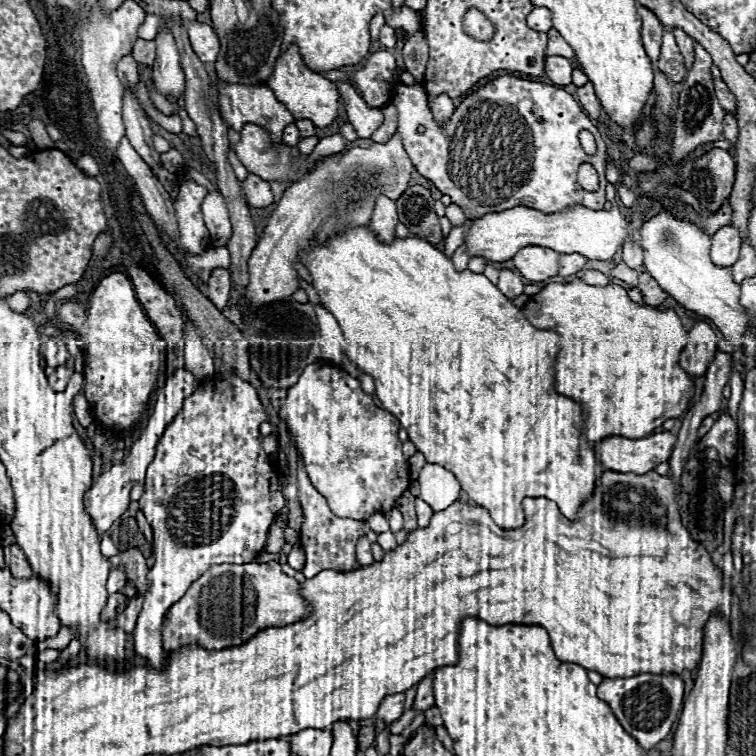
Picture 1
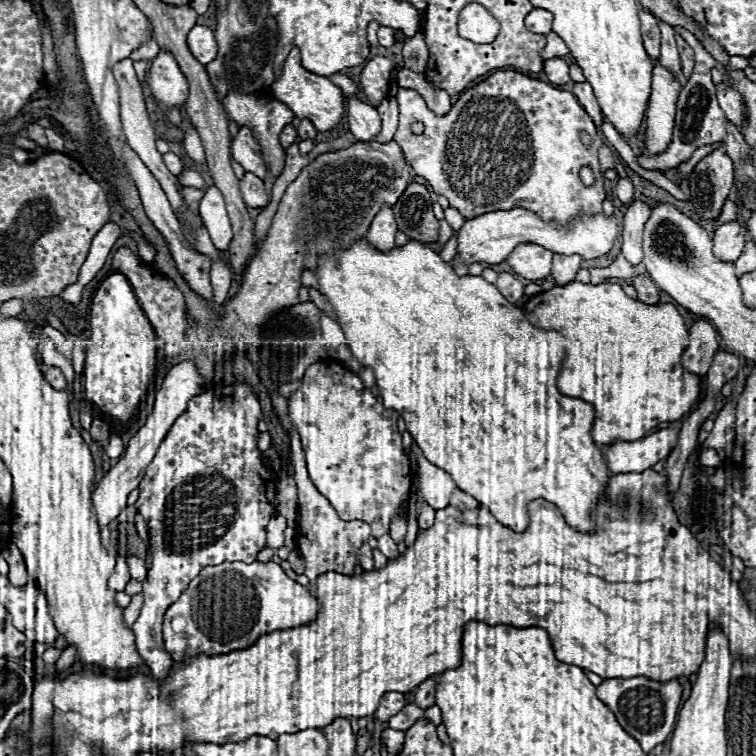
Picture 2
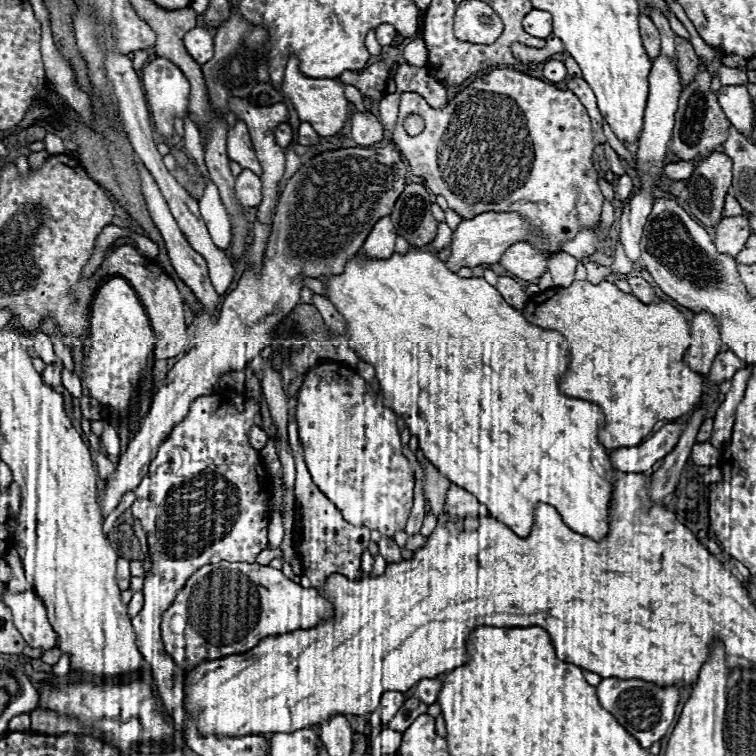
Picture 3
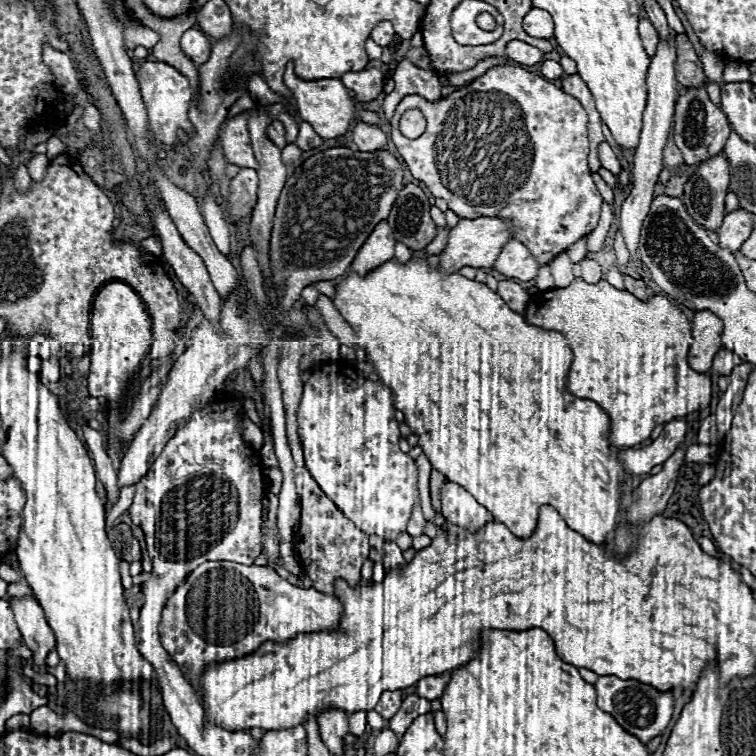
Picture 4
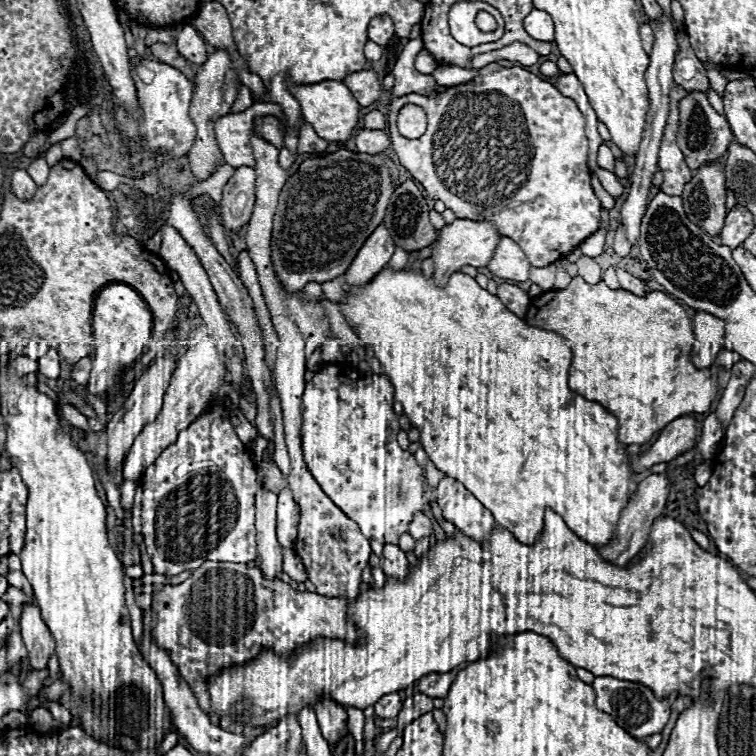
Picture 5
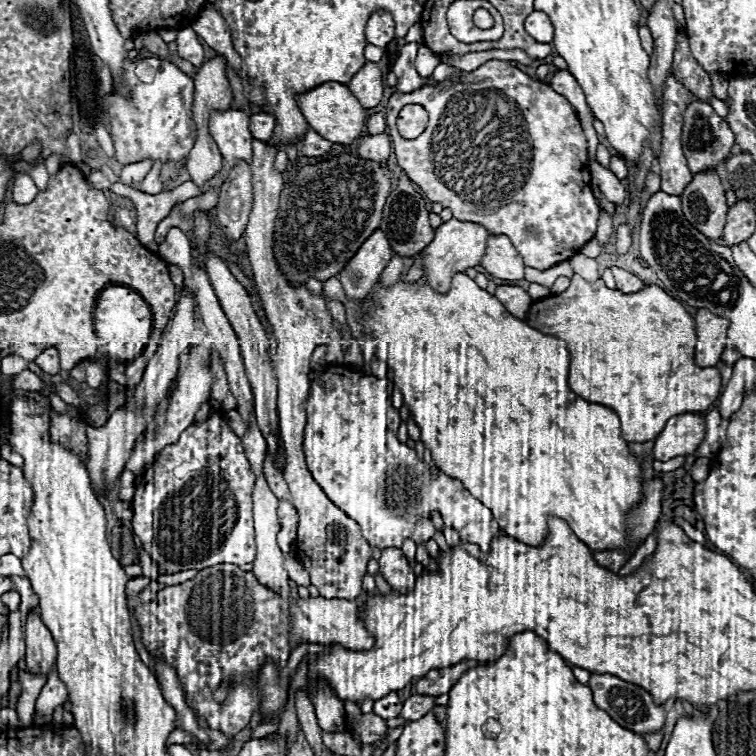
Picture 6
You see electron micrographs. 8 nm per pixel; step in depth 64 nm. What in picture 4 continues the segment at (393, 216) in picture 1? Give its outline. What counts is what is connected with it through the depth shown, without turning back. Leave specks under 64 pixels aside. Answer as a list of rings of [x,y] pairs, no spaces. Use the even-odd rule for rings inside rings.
[[[380,222],[374,232],[368,236],[368,240],[364,242],[364,246],[358,250],[350,270],[354,270],[356,274],[364,276],[368,272],[372,272],[376,266],[380,266],[380,262],[388,262],[394,256],[394,236],[392,230],[388,226],[388,222]]]

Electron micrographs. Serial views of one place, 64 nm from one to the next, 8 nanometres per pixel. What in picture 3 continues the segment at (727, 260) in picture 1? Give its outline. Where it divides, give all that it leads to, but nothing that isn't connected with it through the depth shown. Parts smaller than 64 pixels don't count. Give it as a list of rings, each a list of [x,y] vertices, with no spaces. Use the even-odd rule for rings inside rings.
[[[744,214],[742,216],[728,216],[716,226],[714,244],[716,244],[718,252],[736,256],[744,248],[750,234],[752,234],[752,228],[750,228],[748,216],[744,216]]]

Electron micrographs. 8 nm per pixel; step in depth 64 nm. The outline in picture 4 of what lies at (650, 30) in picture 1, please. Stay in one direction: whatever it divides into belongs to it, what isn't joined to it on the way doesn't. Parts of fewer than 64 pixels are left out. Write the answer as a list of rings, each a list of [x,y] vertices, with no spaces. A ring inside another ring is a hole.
[[[640,20],[638,30],[640,30],[640,38],[642,38],[642,44],[644,44],[648,56],[654,56],[656,46],[658,46],[658,32],[656,32],[656,28],[648,20]]]

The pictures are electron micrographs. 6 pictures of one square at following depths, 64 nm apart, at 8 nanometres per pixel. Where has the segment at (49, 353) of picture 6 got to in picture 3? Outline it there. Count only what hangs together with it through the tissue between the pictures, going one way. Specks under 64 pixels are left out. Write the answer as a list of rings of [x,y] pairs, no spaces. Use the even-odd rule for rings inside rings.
[[[46,364],[44,372],[42,372],[44,382],[48,386],[60,386],[60,370],[62,370],[60,364]]]

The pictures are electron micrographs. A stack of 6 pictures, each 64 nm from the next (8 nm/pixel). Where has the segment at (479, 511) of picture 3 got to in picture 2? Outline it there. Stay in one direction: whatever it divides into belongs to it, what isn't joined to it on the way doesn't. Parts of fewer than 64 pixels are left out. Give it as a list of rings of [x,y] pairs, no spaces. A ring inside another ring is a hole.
[[[454,490],[452,498],[450,498],[450,506],[456,506],[456,510],[464,512],[464,510],[474,510],[474,508],[480,508],[480,504],[470,496],[470,494],[464,494],[462,490]]]

